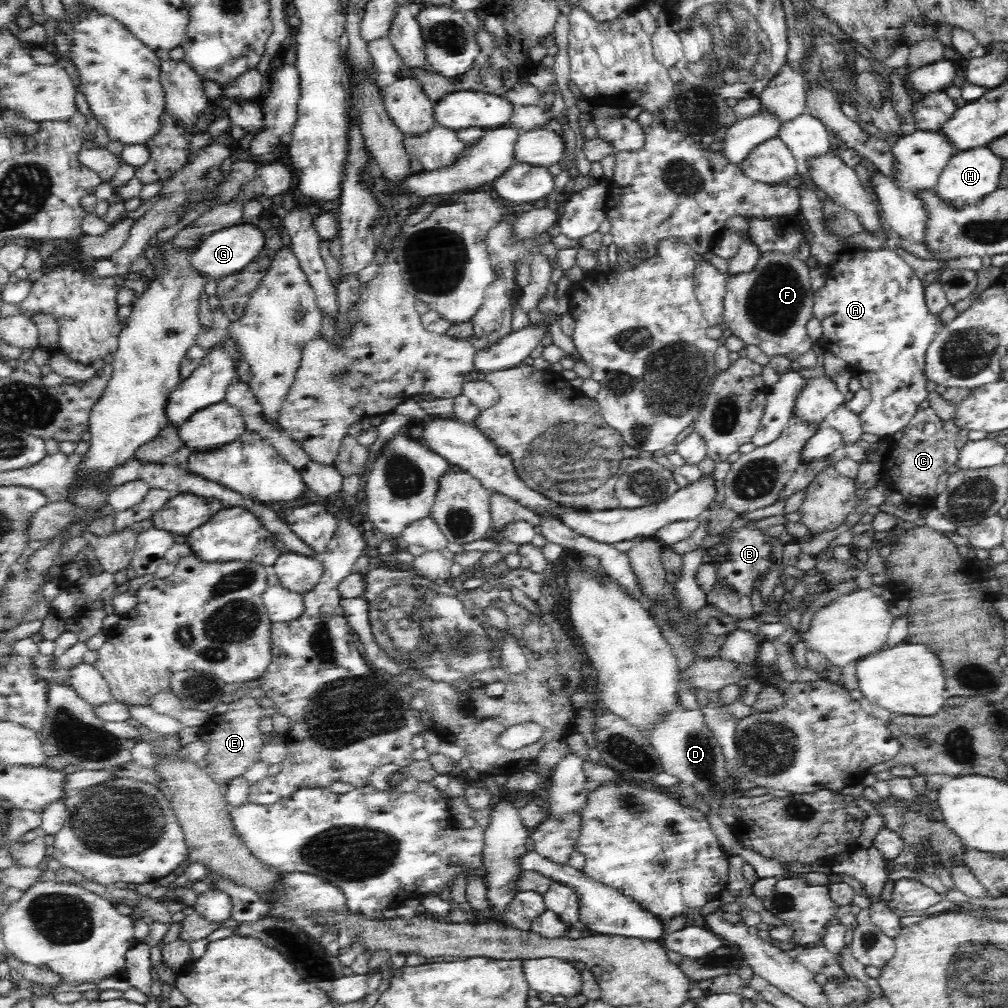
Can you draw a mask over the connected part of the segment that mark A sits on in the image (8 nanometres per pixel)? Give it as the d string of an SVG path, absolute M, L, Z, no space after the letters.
M850 248L842 254L840 262L830 266L826 285L816 293L817 301L813 304L813 317L821 322L823 329L818 346L846 363L846 368L856 374L866 372L871 378L871 403L860 414L861 427L864 432L888 441L905 428L928 394L925 353L941 326L938 317L926 309L924 296L923 283L894 251Z

